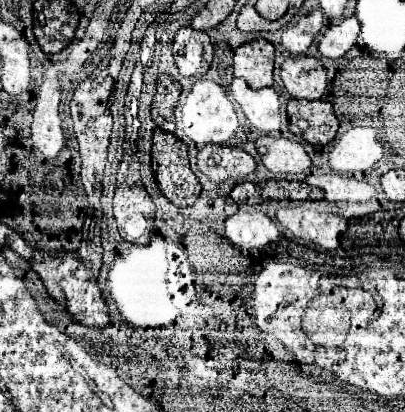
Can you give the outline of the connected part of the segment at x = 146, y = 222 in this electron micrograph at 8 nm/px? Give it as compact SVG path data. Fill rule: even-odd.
M120 178L116 184L116 192L114 192L114 218L118 224L120 236L130 244L144 244L144 246L150 244L154 214L156 214L156 206L154 206L150 194L146 192L146 188L130 184L130 178Z

